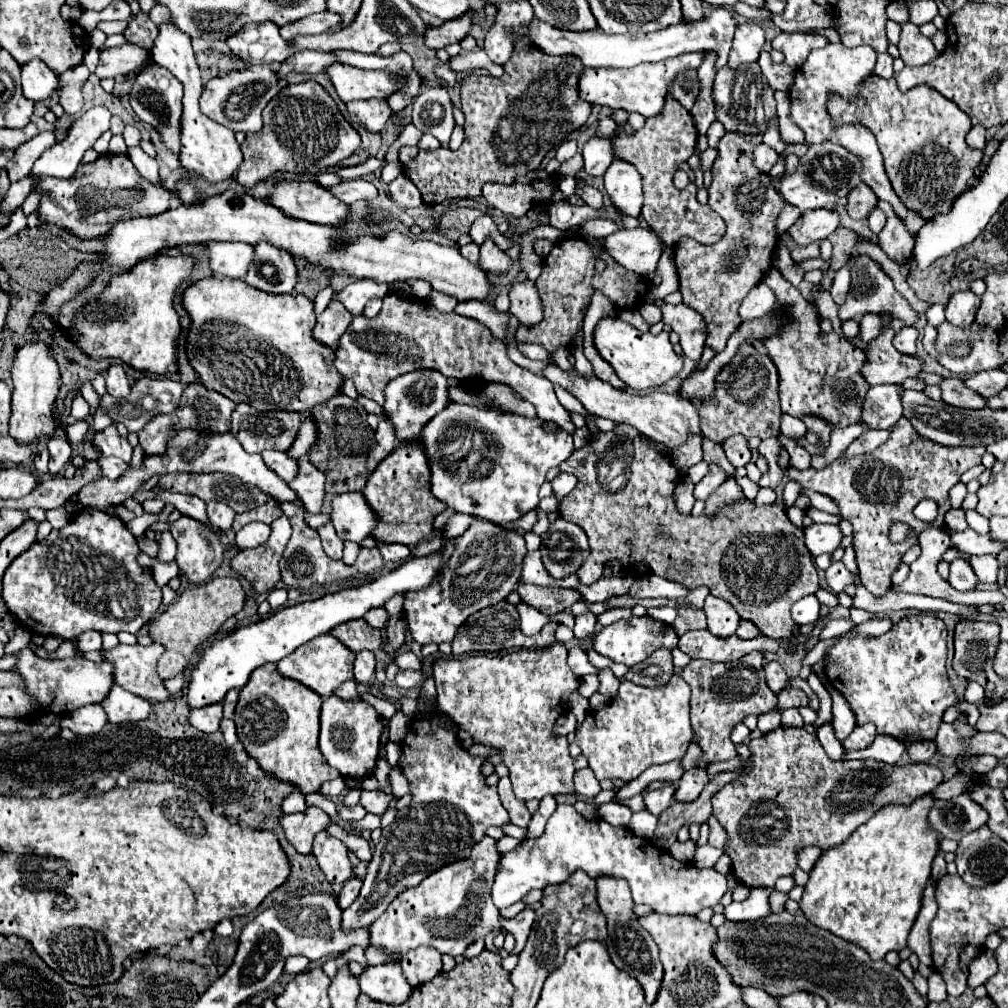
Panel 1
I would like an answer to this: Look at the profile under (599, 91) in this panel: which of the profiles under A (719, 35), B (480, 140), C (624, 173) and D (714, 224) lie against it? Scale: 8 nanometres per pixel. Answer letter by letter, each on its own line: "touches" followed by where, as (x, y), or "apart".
A: touches (643, 62)
B: touches (578, 90)
C: apart
D: touches (662, 108)

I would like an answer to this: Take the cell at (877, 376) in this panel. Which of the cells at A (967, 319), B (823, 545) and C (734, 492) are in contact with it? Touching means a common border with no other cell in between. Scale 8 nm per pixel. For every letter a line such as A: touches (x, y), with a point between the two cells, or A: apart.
A: apart
B: apart
C: apart

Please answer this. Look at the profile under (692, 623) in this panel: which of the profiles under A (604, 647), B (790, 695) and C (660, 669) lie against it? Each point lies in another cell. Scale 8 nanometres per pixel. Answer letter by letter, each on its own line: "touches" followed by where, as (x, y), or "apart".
A: touches (675, 631)
B: apart
C: apart

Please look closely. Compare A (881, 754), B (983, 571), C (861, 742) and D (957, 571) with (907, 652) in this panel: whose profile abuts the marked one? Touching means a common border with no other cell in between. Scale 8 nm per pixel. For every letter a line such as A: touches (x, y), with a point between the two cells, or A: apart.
A: touches (892, 737)
B: apart
C: touches (867, 723)
D: apart

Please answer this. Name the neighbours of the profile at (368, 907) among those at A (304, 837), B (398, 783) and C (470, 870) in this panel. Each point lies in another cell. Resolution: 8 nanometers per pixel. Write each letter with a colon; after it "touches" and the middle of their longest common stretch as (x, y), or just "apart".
A: apart
B: touches (406, 778)
C: touches (394, 898)

